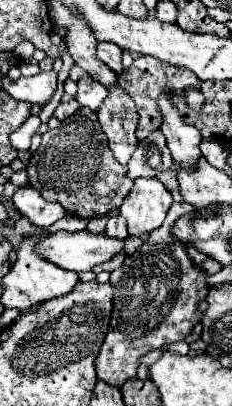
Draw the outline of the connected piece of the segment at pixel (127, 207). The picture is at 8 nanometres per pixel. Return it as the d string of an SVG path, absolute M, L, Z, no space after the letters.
M136 179L128 199L124 199L120 215L128 219L130 235L148 235L158 229L172 207L170 191L158 179Z

